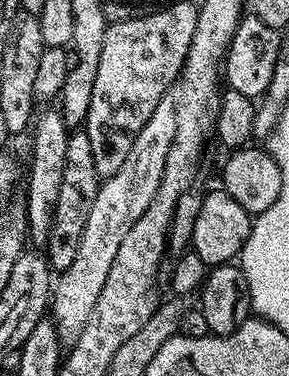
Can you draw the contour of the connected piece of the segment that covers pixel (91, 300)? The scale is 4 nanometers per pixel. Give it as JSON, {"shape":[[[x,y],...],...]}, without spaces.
{"shape":[[[166,95],[161,102],[157,102],[157,110],[153,110],[149,122],[141,126],[133,142],[133,150],[129,150],[121,170],[100,183],[97,198],[93,198],[93,210],[89,210],[89,219],[85,222],[85,234],[81,234],[81,246],[77,246],[77,258],[73,258],[71,265],[58,273],[53,284],[49,316],[55,321],[60,345],[70,346],[77,342],[77,338],[81,338],[81,330],[85,330],[85,322],[89,322],[89,314],[93,314],[93,306],[105,286],[109,269],[113,267],[113,258],[117,258],[117,249],[125,239],[125,234],[133,230],[133,222],[137,222],[145,210],[149,210],[149,202],[153,202],[153,194],[157,194],[157,186],[161,186],[165,158],[169,158],[173,134],[176,132],[175,102],[170,95]]]}

